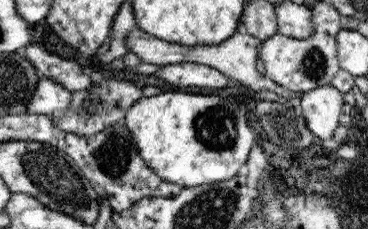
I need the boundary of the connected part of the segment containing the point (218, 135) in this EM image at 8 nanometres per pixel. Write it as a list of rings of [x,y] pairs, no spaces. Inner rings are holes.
[[[161,92],[158,95],[143,96],[136,101],[122,121],[133,134],[139,155],[161,179],[182,187],[197,187],[203,184],[227,181],[239,173],[245,165],[247,155],[255,143],[255,135],[247,125],[245,113],[225,99],[214,95],[190,92]]]

